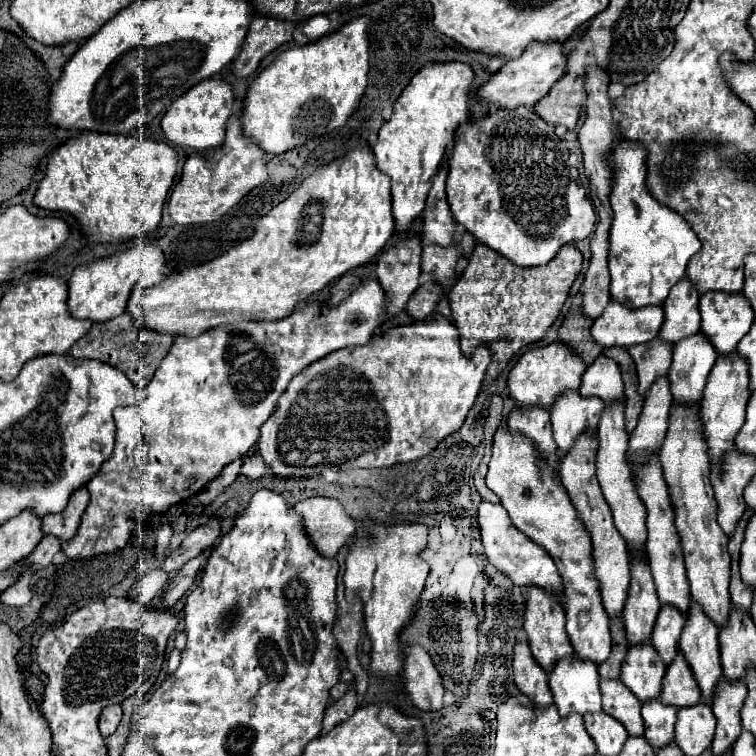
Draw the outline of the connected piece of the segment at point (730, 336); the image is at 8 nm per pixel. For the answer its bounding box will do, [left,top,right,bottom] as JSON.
[699,293,755,355]

